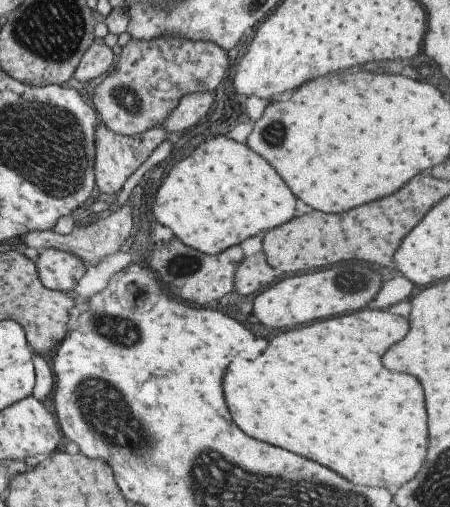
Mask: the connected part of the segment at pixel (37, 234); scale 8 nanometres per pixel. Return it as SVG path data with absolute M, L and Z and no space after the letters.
M127 200L116 212L108 214L105 218L99 218L83 226L74 226L68 234L57 234L52 229L44 231L27 231L17 241L23 242L24 246L35 248L38 252L43 248L52 248L65 251L76 256L85 266L99 264L106 256L116 253L121 245L130 235L131 226L131 204Z

